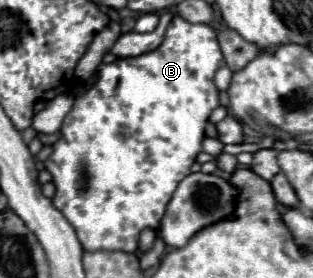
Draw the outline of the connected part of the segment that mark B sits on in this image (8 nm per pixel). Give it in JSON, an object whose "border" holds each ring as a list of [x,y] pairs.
{"border":[[[174,16],[156,50],[138,58],[118,58],[112,64],[102,64],[98,68],[98,82],[76,98],[44,166],[56,186],[52,204],[74,226],[86,252],[136,252],[142,230],[152,228],[158,232],[172,192],[190,174],[190,166],[202,150],[208,116],[218,106],[214,72],[222,64],[224,58],[214,28],[208,24],[190,24]]]}

